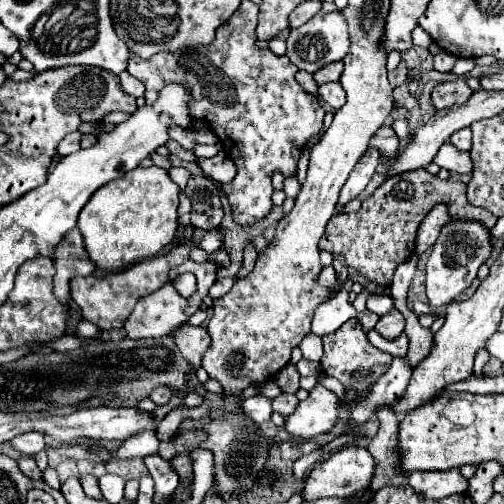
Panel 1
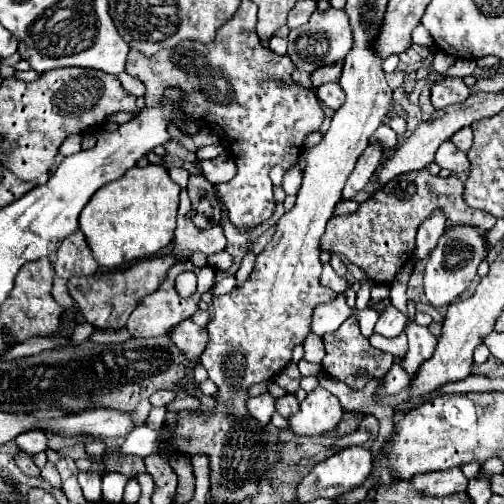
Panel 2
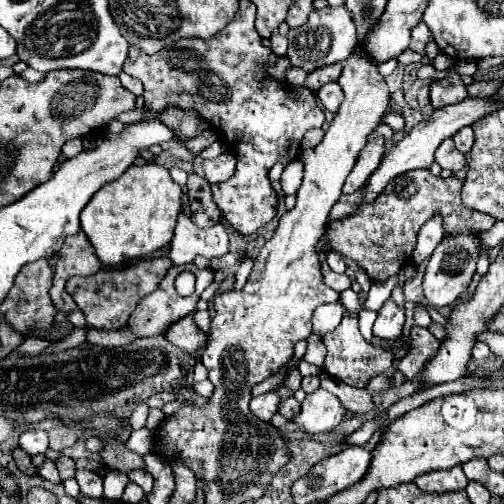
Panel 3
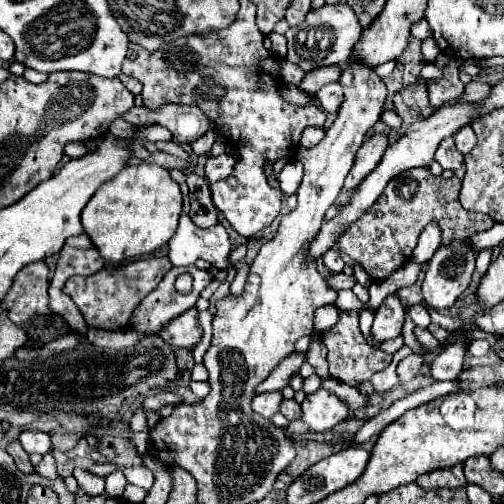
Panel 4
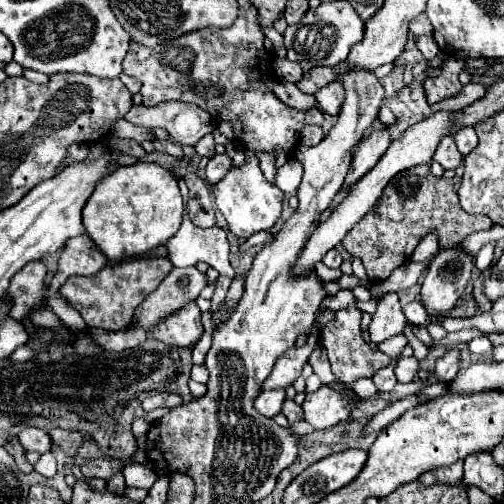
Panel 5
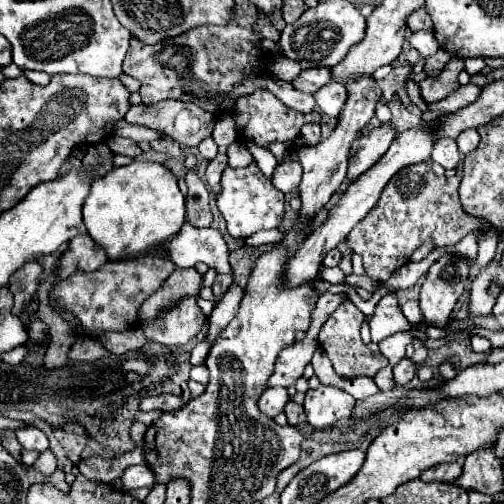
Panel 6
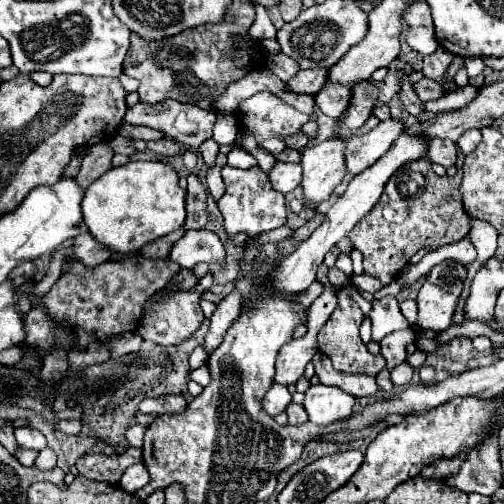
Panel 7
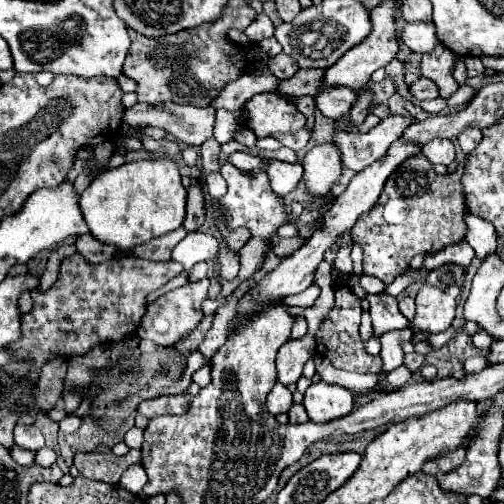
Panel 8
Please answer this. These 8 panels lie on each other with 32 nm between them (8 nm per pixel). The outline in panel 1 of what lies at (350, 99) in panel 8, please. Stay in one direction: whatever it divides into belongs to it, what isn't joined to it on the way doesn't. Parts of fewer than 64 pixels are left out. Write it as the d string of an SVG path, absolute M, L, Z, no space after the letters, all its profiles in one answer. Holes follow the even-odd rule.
M328 82L328 84L322 84L318 88L318 96L332 108L332 110L338 110L344 106L344 88L340 86L340 82Z

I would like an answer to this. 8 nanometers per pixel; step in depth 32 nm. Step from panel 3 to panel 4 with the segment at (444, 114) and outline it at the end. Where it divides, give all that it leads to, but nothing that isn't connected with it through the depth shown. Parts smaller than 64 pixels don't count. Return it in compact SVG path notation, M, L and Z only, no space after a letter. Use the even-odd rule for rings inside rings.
M456 104L456 106L442 106L442 108L438 108L432 116L428 116L428 118L424 118L424 120L420 120L420 122L414 122L414 124L406 130L406 134L404 134L400 140L396 140L394 144L388 146L388 150L384 152L380 164L368 174L368 178L364 178L364 184L360 184L360 188L356 188L356 192L352 194L350 202L342 206L340 214L334 216L332 220L326 220L326 222L324 222L324 228L320 228L320 236L316 236L316 240L312 240L312 258L314 258L314 260L322 258L322 256L336 244L336 240L340 238L340 234L342 234L352 222L356 222L356 220L380 198L382 190L386 188L386 184L388 184L396 174L400 174L400 172L404 172L404 170L410 170L410 168L418 168L418 166L430 166L430 162L434 160L432 156L434 156L438 144L440 144L444 138L448 138L448 136L452 136L454 132L458 132L462 126L466 126L468 120L470 120L474 114L476 114L476 112L474 112L474 104Z

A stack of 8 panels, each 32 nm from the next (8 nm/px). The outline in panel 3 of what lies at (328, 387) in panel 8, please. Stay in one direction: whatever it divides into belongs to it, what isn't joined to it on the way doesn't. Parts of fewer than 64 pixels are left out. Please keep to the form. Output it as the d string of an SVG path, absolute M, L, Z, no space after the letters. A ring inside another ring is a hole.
M318 388L316 392L304 398L302 412L296 416L296 422L300 422L306 432L318 434L334 430L346 414L348 410L340 404L340 400L334 394Z

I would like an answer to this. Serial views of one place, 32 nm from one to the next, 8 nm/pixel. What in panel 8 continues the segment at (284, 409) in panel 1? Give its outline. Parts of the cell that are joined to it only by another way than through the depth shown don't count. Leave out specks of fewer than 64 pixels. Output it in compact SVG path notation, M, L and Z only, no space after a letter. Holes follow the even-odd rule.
M294 404L294 406L290 408L288 416L290 416L290 424L302 424L302 422L308 422L308 420L310 420L302 404Z

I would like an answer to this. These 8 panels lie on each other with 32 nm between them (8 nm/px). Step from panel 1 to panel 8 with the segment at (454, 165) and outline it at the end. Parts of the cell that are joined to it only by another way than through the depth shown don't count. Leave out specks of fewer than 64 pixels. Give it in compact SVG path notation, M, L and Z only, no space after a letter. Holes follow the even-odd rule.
M432 140L422 146L422 154L432 162L432 164L450 164L456 158L456 150L452 140Z

